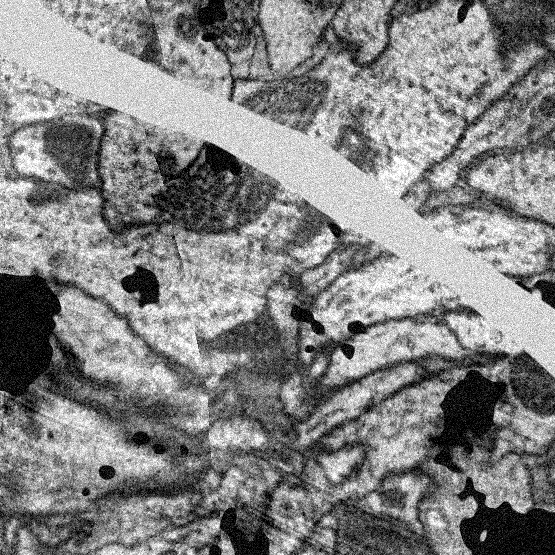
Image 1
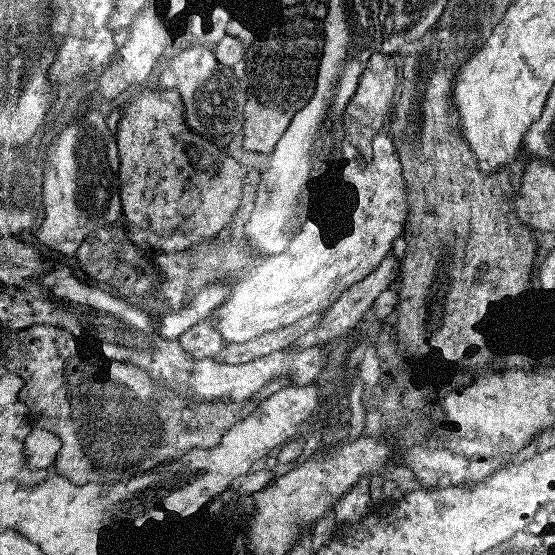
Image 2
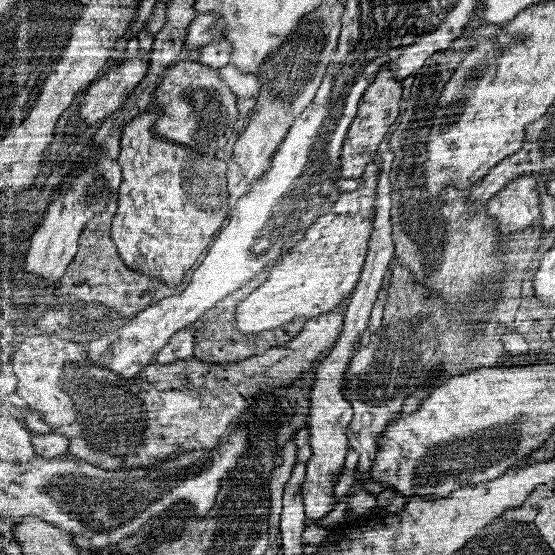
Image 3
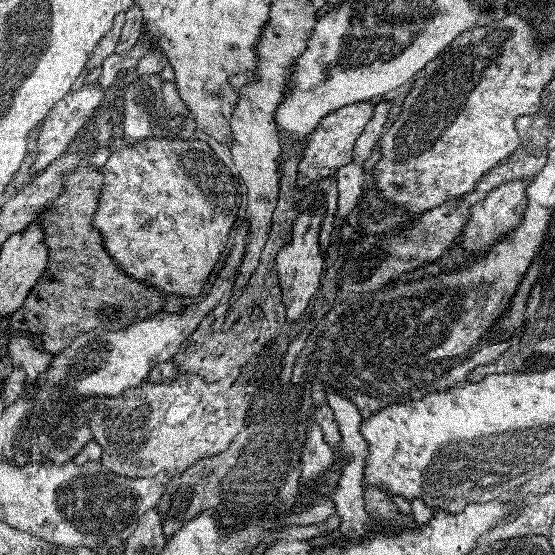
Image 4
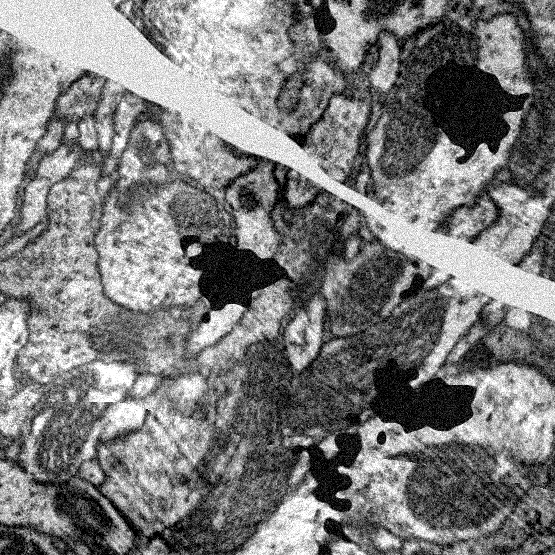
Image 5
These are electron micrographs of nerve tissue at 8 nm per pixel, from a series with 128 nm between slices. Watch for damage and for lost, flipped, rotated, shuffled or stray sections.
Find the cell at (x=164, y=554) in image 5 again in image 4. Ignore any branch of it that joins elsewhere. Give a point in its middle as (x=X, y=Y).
(x=149, y=532)

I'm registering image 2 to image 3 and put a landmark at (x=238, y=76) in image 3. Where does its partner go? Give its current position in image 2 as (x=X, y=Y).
(x=231, y=82)

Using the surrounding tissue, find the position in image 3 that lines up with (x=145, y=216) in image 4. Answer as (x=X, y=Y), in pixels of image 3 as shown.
(x=141, y=228)

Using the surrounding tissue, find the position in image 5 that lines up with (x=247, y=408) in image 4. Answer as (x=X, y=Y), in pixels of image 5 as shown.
(x=235, y=445)

